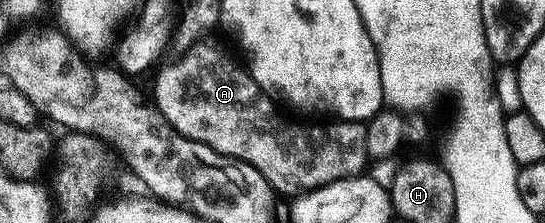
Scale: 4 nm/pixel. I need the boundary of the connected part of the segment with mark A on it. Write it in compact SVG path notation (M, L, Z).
M199 41L185 52L178 63L160 72L156 79L155 108L163 122L178 134L208 145L220 154L249 163L262 173L276 193L295 197L305 191L330 185L339 179L352 179L370 163L366 145L366 126L360 121L328 121L325 127L307 127L287 119L274 102L273 96L252 79L243 66L240 67L220 47L210 41Z

